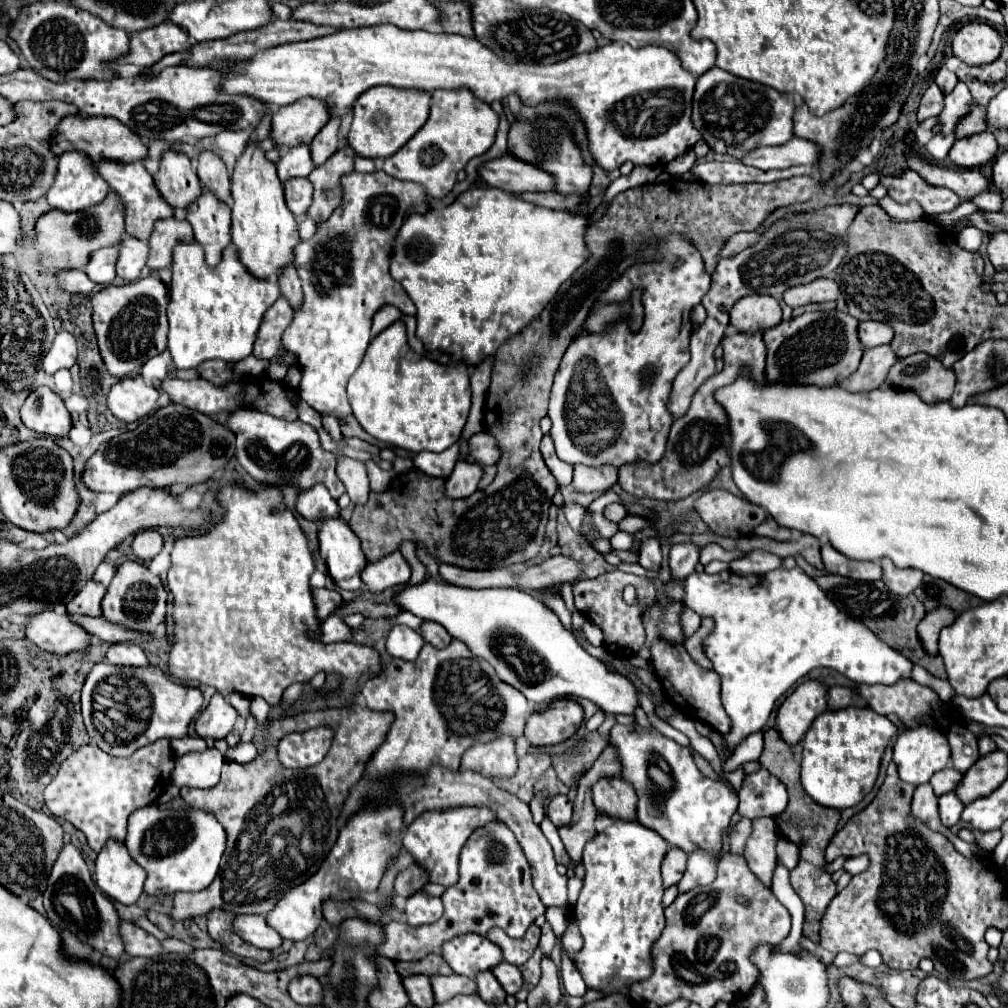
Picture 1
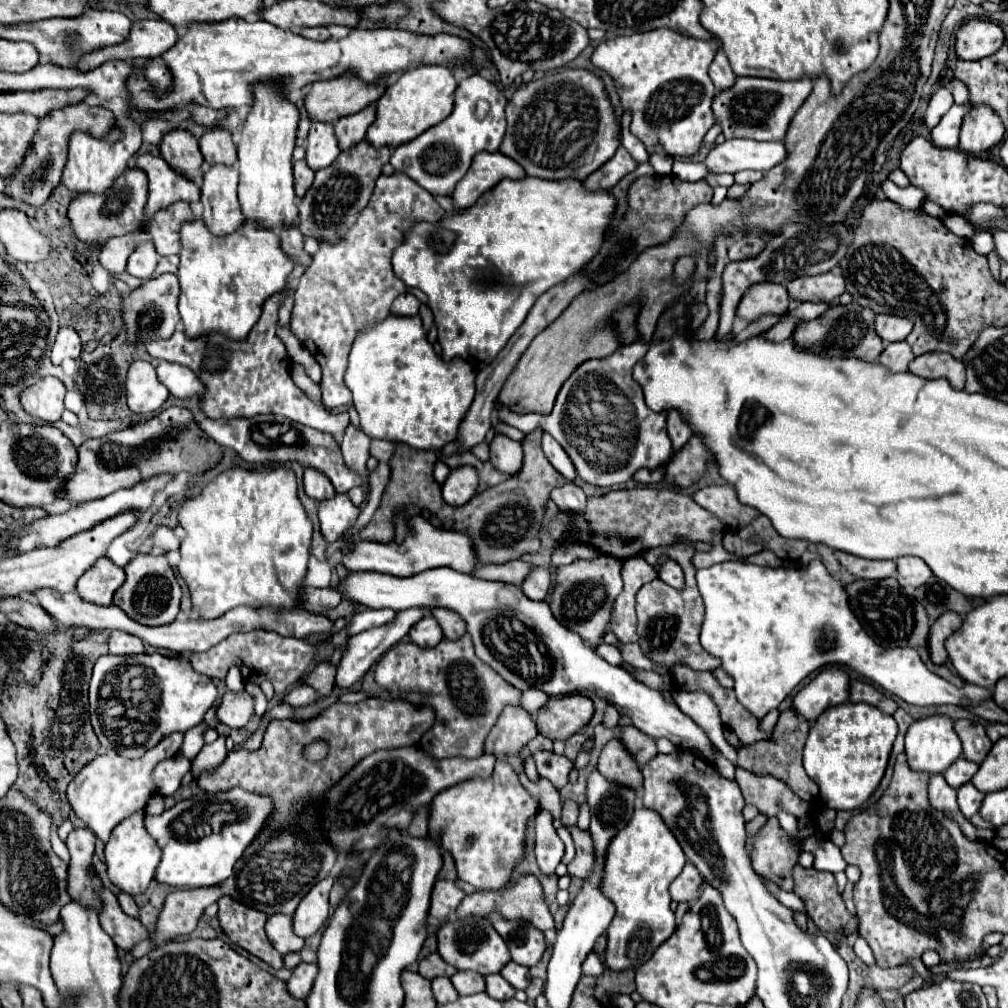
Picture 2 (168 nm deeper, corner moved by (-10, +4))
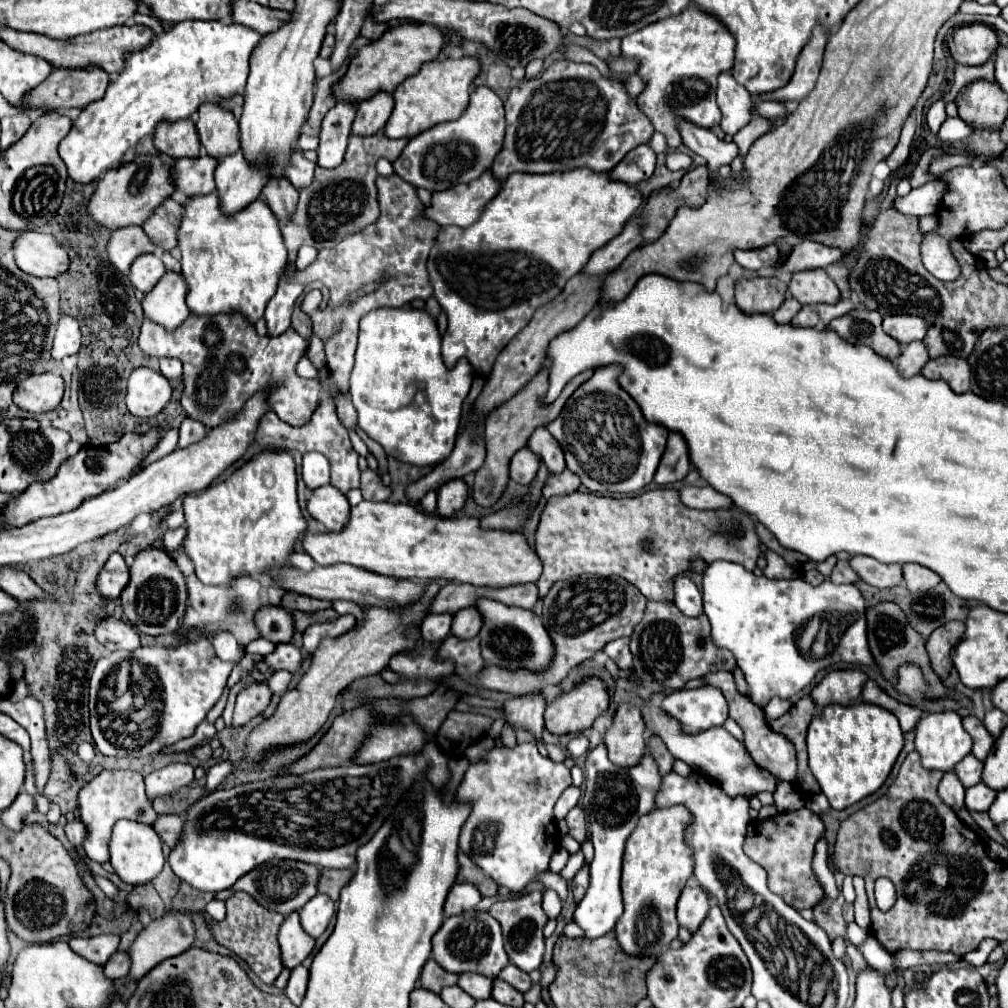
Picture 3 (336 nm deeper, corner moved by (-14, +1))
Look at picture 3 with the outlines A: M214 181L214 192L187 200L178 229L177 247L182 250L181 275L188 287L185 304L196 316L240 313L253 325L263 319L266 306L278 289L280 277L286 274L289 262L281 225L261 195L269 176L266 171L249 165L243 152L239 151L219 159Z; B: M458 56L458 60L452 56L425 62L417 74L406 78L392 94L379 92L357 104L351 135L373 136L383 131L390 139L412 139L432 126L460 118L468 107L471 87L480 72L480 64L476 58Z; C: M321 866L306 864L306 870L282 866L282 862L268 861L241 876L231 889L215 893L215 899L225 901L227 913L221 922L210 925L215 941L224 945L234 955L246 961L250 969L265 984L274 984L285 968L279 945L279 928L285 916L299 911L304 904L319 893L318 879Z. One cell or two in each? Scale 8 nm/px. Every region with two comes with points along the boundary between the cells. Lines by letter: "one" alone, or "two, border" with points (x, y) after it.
A: two, border (216, 190), (218, 207), (225, 215), (237, 213), (257, 198), (261, 198)
B: two, border (392, 94), (393, 108), (383, 126), (383, 130)
C: two, border (225, 901), (234, 891), (242, 890), (267, 909), (277, 911), (284, 917)

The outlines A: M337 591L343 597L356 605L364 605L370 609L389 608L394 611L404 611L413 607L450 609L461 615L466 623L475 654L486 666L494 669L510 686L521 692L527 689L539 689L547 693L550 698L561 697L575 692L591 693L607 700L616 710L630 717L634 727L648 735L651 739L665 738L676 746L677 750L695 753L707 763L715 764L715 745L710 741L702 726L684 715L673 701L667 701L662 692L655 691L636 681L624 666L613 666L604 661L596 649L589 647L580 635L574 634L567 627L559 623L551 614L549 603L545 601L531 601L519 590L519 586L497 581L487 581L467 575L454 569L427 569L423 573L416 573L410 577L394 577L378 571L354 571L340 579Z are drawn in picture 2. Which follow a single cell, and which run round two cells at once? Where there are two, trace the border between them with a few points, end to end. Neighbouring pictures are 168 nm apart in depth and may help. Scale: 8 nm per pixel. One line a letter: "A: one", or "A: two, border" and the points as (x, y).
A: one

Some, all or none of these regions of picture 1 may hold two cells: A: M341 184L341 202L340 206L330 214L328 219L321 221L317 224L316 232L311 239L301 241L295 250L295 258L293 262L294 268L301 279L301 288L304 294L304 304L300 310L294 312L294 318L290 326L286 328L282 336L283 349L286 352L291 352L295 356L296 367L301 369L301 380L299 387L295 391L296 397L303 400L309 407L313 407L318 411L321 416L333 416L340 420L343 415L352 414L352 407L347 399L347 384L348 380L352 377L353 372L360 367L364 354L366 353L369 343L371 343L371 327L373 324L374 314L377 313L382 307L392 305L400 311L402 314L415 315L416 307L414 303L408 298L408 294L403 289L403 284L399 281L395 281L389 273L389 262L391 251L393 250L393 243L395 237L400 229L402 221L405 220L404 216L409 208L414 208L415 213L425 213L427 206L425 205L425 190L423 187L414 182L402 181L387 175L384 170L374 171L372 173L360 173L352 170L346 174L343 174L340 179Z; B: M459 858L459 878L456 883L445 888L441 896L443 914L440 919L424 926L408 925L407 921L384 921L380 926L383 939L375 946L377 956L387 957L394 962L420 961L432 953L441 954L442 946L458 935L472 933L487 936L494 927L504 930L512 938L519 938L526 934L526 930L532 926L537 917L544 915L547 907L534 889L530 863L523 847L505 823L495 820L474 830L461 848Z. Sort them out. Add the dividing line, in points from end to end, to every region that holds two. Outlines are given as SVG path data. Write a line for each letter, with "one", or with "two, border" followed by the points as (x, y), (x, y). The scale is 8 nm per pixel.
A: one
B: one

